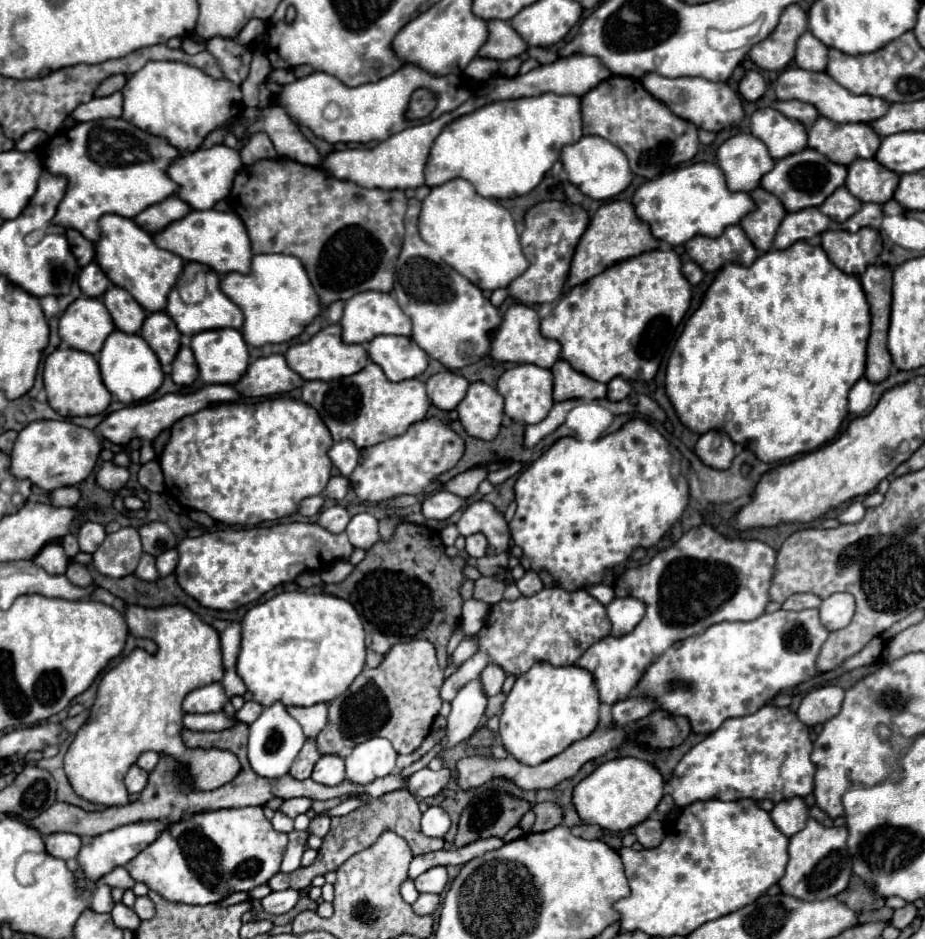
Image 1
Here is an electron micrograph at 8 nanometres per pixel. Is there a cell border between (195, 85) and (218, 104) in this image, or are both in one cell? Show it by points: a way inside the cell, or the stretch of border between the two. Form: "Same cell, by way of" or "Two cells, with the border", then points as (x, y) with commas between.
Same cell, by way of (207, 97)

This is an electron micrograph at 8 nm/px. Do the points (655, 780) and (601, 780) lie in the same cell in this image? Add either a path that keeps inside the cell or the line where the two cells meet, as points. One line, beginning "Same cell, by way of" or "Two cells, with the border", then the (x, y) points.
Same cell, by way of (637, 779), (625, 783), (605, 774)

